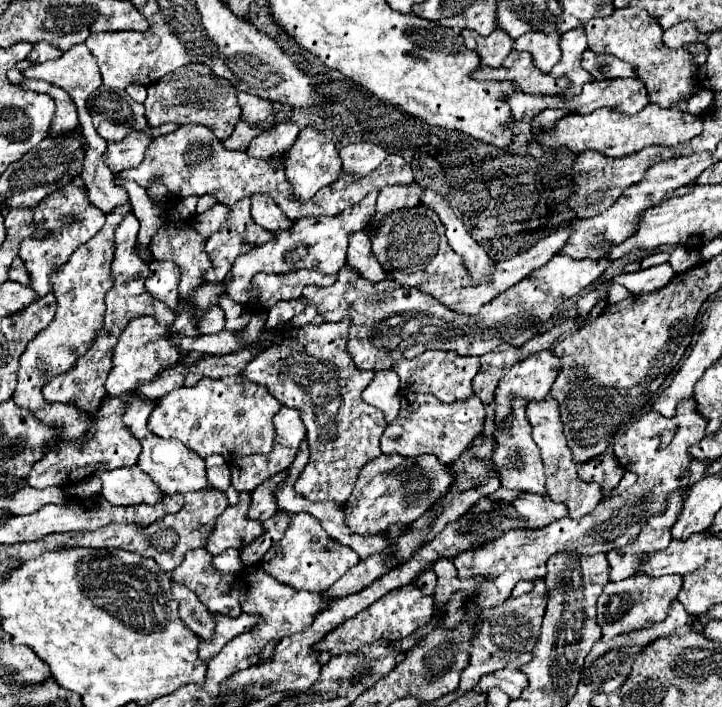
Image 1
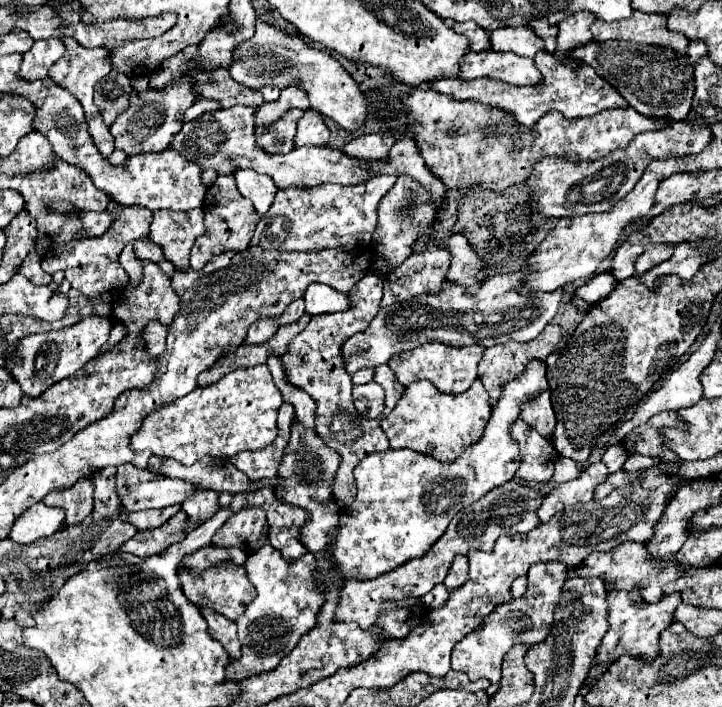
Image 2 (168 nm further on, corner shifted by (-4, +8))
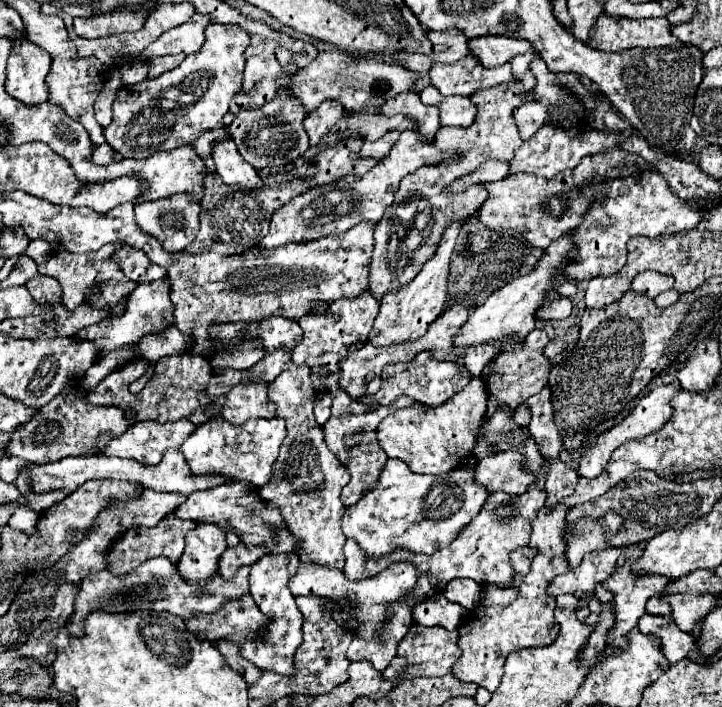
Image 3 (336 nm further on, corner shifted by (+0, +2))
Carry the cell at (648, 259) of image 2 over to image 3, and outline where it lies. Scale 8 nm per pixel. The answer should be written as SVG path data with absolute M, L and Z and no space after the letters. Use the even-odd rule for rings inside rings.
M641 272L633 280L633 290L639 294L649 294L649 298L655 298L657 294L673 288L673 278L659 274L659 272Z

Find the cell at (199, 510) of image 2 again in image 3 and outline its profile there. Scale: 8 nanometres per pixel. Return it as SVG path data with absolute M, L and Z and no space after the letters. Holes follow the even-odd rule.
M201 526L185 536L185 554L177 564L181 578L195 586L205 586L219 572L219 558L225 552L225 532L219 526Z

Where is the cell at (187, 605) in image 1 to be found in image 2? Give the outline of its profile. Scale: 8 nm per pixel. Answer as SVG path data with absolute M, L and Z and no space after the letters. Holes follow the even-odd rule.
M201 608L199 612L209 624L209 636L213 640L221 642L221 646L227 650L227 654L231 658L237 658L241 654L241 644L237 640L237 626L235 626L235 622L225 620L225 616L219 616L219 612L215 612L213 608Z

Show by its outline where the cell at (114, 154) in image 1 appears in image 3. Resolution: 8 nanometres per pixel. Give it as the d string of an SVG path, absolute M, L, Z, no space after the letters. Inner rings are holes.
M209 24L205 38L201 52L187 56L175 70L141 84L121 86L113 100L113 120L103 128L107 144L117 154L137 160L149 158L155 152L191 144L205 130L221 126L233 94L241 90L245 70L243 52L249 46L249 34L241 34L237 26Z

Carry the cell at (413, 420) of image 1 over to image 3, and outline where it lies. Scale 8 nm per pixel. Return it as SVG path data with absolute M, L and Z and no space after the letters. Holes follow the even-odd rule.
M473 378L465 390L449 398L437 408L427 408L417 404L413 408L395 410L389 414L377 428L377 438L389 458L403 460L417 474L443 474L465 458L471 456L471 450L477 440L477 426L487 412L487 390L481 378Z

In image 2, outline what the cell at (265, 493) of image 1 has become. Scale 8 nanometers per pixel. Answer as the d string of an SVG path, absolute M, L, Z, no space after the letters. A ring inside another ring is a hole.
M249 506L233 514L213 536L215 546L239 546L243 552L257 552L267 540L267 518L257 506Z

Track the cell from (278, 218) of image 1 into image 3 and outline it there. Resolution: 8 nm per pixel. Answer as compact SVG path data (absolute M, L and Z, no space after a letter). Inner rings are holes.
M225 136L221 140L213 140L211 156L215 162L217 174L221 176L221 180L225 184L237 184L237 186L245 186L245 188L257 188L263 184L259 180L255 168L249 166L241 158L241 154L237 154L237 148L229 136Z

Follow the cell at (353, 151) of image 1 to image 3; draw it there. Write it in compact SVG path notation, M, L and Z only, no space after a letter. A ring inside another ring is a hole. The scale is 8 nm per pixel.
M389 132L385 134L385 138L379 138L377 142L365 142L361 148L361 158L375 158L375 160L383 160L391 148L395 146L395 142L399 140L397 132Z

